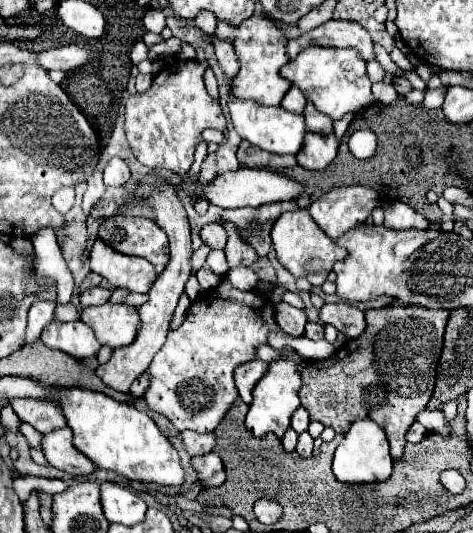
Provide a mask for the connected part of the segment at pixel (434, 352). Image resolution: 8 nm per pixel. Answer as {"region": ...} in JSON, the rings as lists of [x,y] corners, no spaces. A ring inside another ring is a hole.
{"region":[[[389,305],[381,309],[371,309],[365,313],[367,329],[361,337],[349,341],[327,361],[307,361],[301,367],[303,385],[299,389],[301,405],[309,411],[311,421],[319,421],[325,427],[333,427],[335,433],[347,433],[353,421],[371,419],[385,433],[391,443],[391,457],[401,459],[403,449],[407,445],[405,433],[415,423],[417,415],[427,407],[433,389],[435,389],[435,373],[443,347],[443,331],[447,325],[449,311],[429,311],[415,305]],[[335,389],[341,389],[341,401],[329,403]]]}

